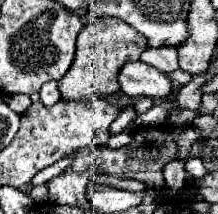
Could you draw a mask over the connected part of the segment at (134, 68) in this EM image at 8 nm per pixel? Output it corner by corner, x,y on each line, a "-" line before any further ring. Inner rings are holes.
128,62
120,76
120,90
128,96
146,96
146,98
168,98
174,94
172,82
166,74
160,74
156,68
146,66
144,62

